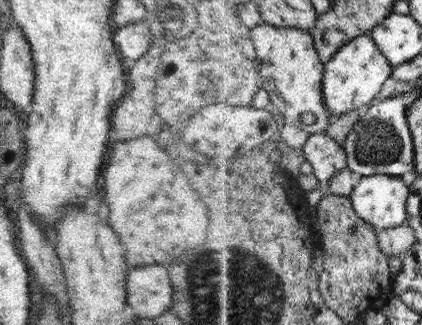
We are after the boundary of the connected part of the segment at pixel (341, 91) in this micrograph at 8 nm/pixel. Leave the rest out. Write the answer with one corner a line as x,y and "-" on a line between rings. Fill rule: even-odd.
370,34
360,35
357,39
342,47
334,59
326,64
325,92
326,104
336,120
349,111
362,110
377,99
383,91
383,85
394,75
394,65
389,62
378,42

